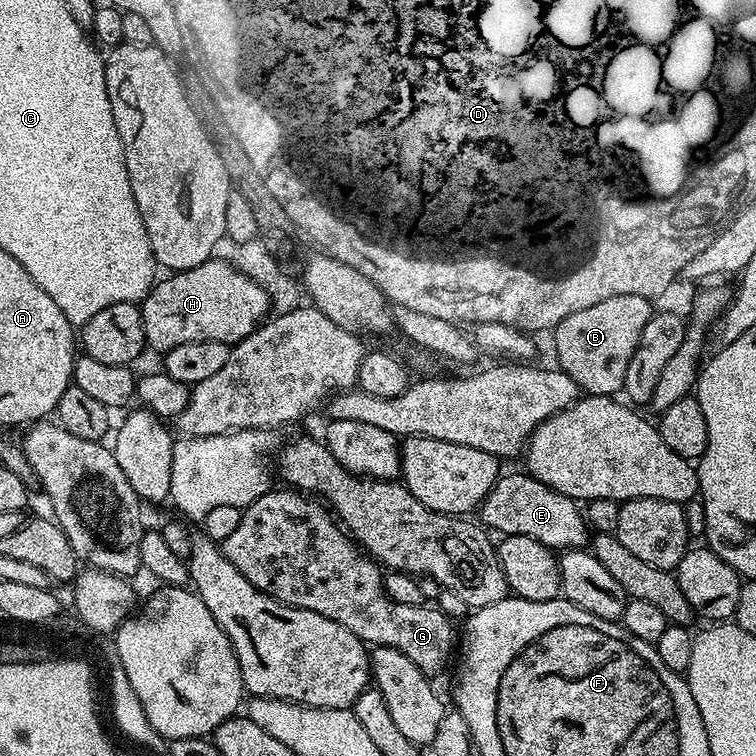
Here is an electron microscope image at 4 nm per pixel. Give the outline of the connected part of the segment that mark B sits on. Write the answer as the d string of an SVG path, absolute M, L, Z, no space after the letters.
M618 294L586 310L578 310L578 314L570 314L570 318L562 318L562 322L556 324L551 333L556 343L555 363L560 371L574 378L581 393L610 397L623 393L630 358L634 358L634 350L638 350L646 322L654 315L652 304L647 296Z

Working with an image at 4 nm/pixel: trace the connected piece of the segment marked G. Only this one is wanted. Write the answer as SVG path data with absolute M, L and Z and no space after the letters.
M280 486L277 492L265 490L253 504L241 511L238 527L230 533L230 538L222 541L222 551L246 582L270 598L289 604L291 608L314 610L314 614L322 614L322 618L330 618L338 622L338 626L346 626L346 630L353 632L365 645L402 650L402 654L406 654L406 658L410 658L410 662L414 662L414 666L429 678L436 678L447 666L448 659L451 656L453 659L453 621L436 606L406 606L390 599L384 593L385 573L381 565L361 550L337 523L333 513L311 495L284 486Z

